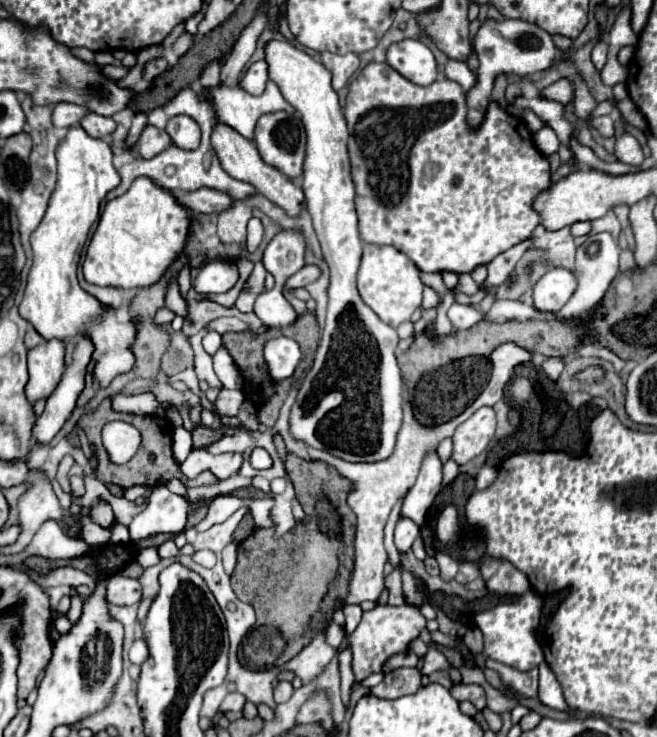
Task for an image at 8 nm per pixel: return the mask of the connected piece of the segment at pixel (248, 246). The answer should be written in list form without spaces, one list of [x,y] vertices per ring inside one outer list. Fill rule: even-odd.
[[[251,217],[249,219],[249,225],[247,225],[247,241],[245,241],[245,251],[247,253],[253,253],[259,243],[261,243],[261,237],[263,237],[263,225],[257,217]]]

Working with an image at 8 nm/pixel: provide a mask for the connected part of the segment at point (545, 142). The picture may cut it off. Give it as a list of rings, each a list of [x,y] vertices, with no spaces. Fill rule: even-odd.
[[[551,127],[539,129],[539,131],[533,135],[533,139],[535,139],[537,149],[539,149],[543,155],[551,155],[551,153],[555,153],[555,151],[559,149],[559,139],[557,139],[557,135],[555,135],[555,131],[553,131]]]

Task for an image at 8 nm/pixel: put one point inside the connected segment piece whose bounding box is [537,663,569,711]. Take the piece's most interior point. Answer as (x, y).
(550, 694)

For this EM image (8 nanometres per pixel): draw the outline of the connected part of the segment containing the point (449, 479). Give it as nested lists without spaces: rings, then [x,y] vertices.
[[[453,459],[447,461],[443,467],[443,487],[449,487],[457,479],[457,475],[459,475],[459,465]]]

